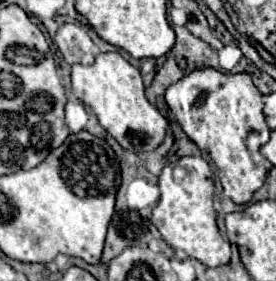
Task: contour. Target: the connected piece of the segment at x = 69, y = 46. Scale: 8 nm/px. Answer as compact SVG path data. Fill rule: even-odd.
M62 24L54 42L68 64L92 64L98 54L98 48L90 40L88 32L78 24Z

